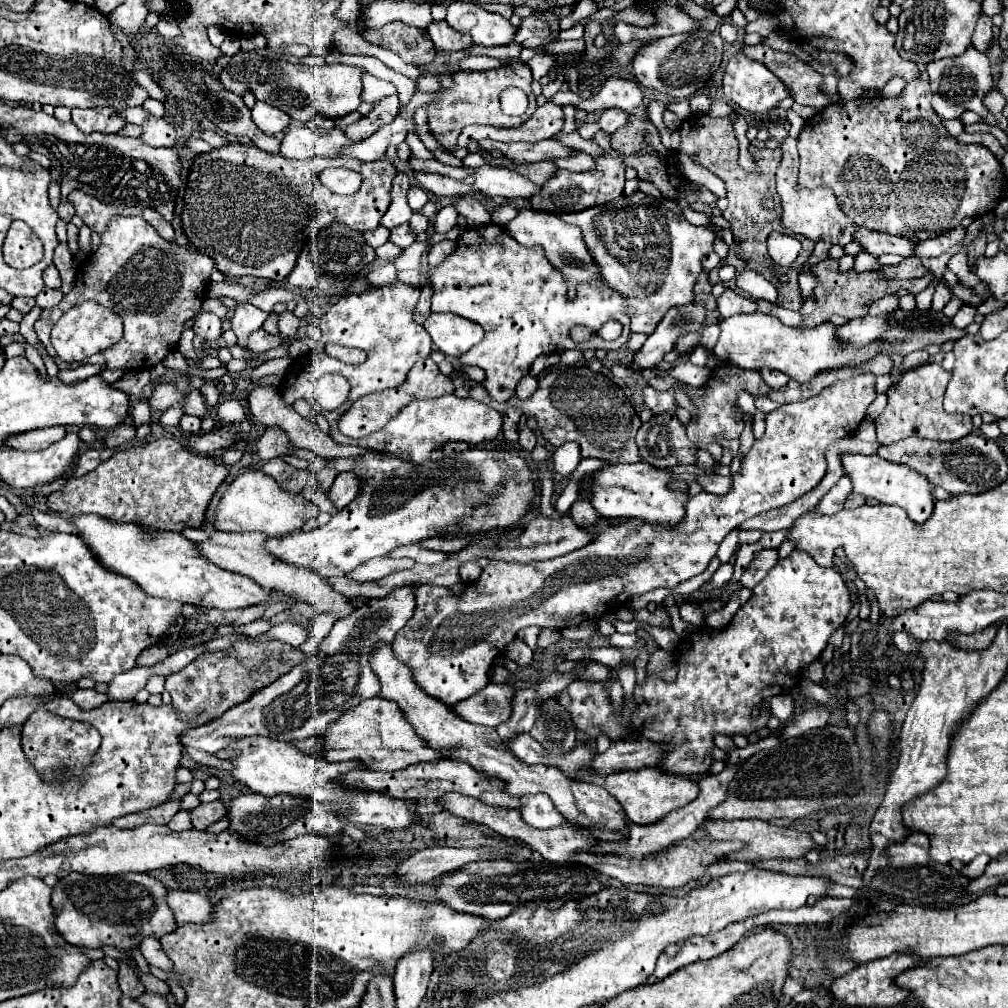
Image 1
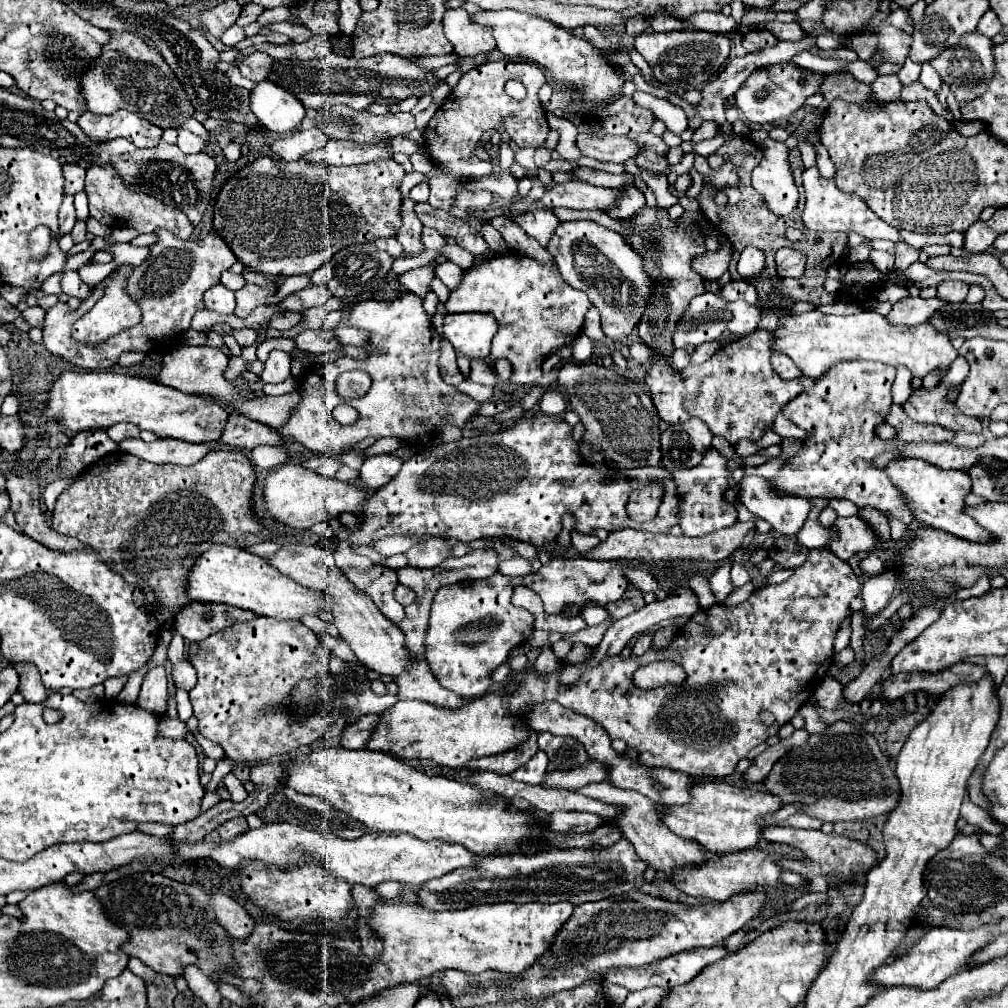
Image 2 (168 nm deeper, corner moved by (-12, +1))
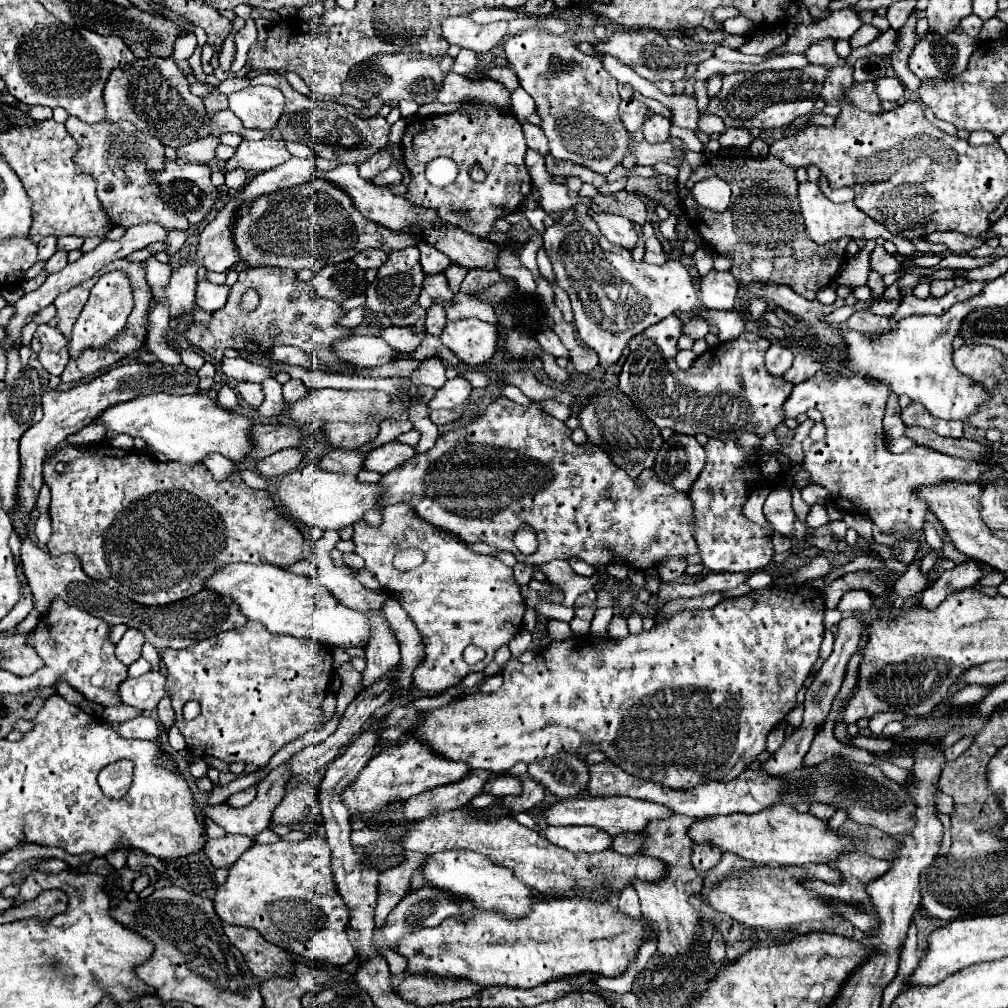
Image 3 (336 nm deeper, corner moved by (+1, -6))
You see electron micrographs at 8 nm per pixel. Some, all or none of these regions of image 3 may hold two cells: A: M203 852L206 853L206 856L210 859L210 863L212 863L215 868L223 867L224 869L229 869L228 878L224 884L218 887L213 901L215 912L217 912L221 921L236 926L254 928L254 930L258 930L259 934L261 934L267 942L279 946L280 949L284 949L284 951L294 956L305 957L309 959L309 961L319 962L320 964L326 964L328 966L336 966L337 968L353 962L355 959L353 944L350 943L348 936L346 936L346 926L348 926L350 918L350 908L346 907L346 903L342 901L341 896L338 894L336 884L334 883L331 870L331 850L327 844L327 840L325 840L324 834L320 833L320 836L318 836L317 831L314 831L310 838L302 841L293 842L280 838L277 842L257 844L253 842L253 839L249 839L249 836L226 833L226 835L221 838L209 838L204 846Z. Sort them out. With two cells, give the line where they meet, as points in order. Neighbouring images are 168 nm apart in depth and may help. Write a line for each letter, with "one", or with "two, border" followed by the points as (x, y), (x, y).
A: two, border (254, 844), (246, 849), (229, 868)

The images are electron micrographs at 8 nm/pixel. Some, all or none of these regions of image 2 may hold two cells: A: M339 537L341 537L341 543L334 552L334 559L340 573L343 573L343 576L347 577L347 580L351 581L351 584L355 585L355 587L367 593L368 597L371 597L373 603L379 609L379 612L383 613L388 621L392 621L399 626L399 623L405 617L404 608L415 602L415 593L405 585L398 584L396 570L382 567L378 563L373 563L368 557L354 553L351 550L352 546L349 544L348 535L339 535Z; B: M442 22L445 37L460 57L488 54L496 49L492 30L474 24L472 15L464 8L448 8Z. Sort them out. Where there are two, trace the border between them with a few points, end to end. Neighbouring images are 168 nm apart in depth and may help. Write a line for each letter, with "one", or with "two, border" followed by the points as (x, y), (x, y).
A: two, border (397, 583), (393, 589), (393, 595), (403, 608)
B: one

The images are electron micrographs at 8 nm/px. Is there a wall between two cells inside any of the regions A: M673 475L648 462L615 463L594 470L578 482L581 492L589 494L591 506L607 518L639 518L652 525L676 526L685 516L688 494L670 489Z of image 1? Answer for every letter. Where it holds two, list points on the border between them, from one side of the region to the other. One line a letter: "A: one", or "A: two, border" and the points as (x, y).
A: one

